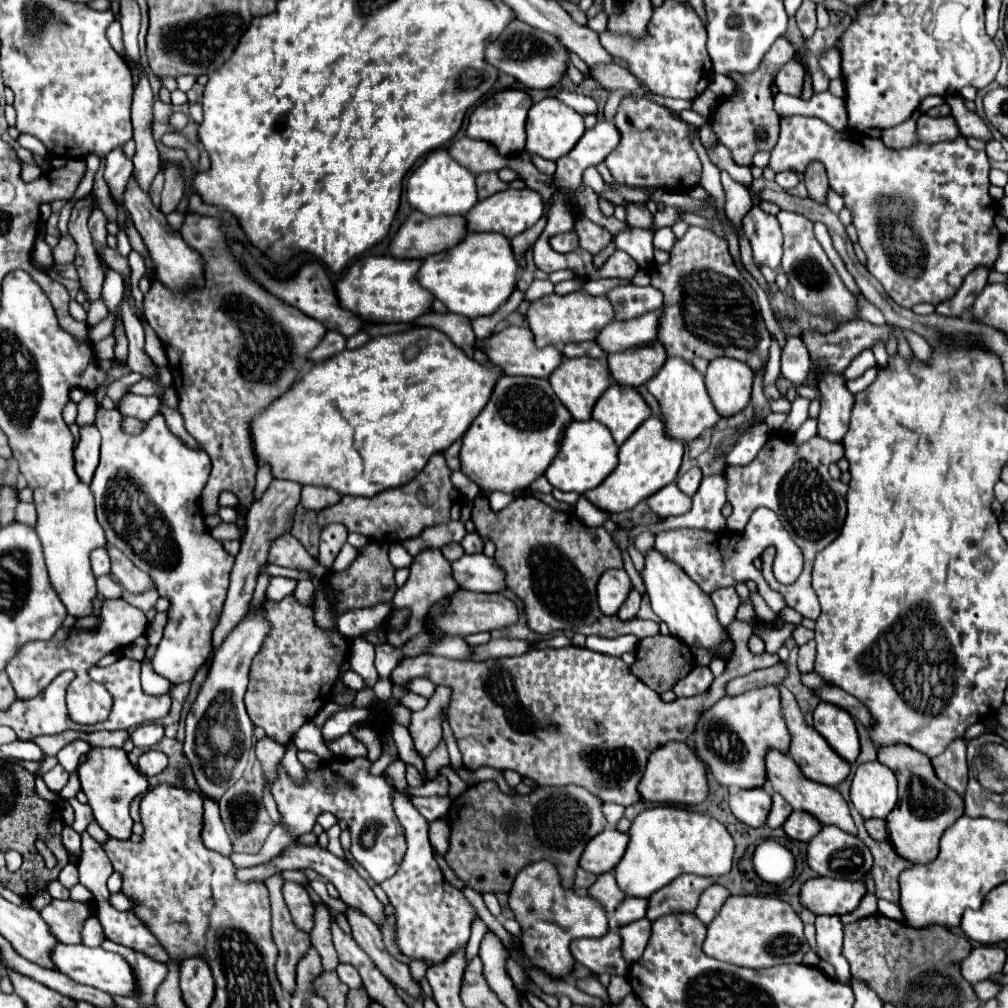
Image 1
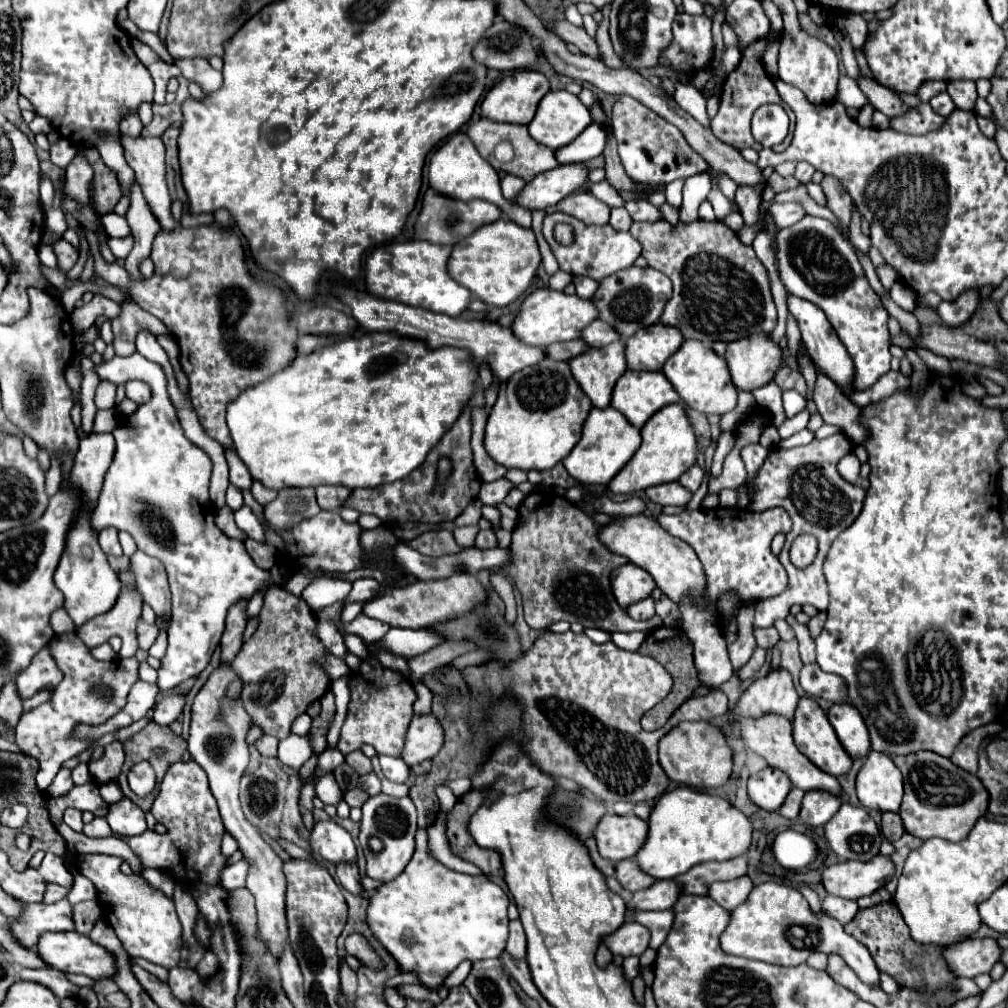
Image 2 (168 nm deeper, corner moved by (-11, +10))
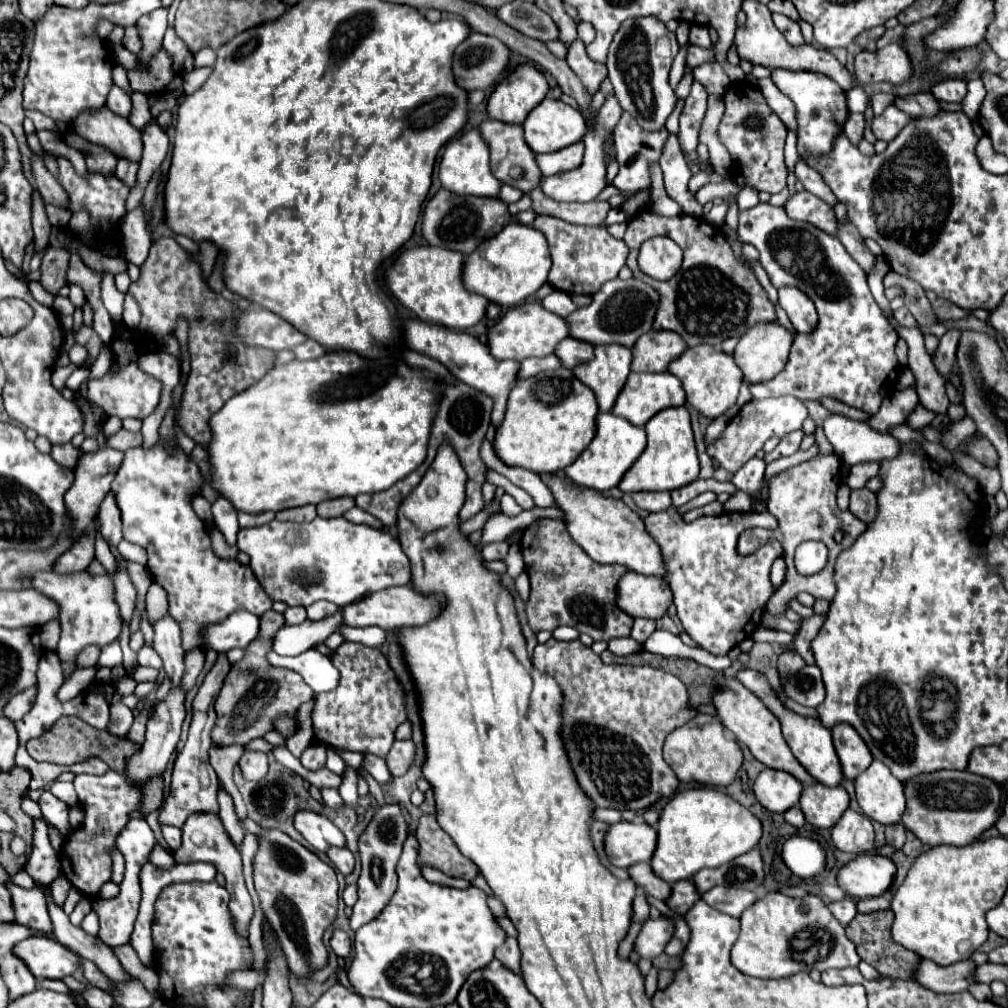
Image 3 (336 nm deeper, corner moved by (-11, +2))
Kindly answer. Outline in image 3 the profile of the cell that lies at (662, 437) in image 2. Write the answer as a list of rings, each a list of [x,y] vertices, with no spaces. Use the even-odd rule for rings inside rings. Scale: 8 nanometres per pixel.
[[[687,406],[667,408],[655,414],[647,424],[647,448],[637,458],[637,462],[627,470],[619,488],[623,492],[641,492],[641,490],[675,490],[687,486],[699,476],[699,460],[693,442],[693,430],[689,420]]]

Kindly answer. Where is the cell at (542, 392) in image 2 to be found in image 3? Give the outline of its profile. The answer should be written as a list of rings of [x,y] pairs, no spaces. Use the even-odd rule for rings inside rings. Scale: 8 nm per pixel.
[[[557,368],[551,372],[541,372],[535,378],[521,380],[513,386],[507,402],[507,412],[503,424],[497,428],[495,434],[495,454],[499,460],[507,466],[523,466],[531,472],[561,472],[569,464],[575,462],[575,458],[589,446],[589,442],[595,436],[595,418],[599,414],[599,406],[595,400],[595,394],[591,388],[587,388],[583,382],[575,378],[575,374],[567,368]]]

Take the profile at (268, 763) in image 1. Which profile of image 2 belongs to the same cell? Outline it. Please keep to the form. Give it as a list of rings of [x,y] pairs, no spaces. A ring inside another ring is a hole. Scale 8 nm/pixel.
[[[263,736],[263,738],[259,738],[257,742],[255,742],[255,746],[257,746],[257,750],[263,754],[263,756],[277,756],[277,746],[279,746],[279,740],[277,738],[271,738],[271,736]]]

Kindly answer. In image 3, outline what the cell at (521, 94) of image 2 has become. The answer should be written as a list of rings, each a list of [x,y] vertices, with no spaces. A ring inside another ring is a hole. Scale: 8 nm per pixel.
[[[525,62],[495,86],[487,100],[487,112],[495,120],[521,124],[547,92],[549,84],[545,76],[533,64]]]

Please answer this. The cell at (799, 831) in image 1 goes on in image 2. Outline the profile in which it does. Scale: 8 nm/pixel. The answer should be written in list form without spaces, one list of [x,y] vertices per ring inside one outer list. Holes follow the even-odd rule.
[[[811,790],[805,792],[803,804],[801,804],[801,822],[811,826],[811,828],[821,828],[825,826],[833,814],[839,810],[841,798],[823,790]]]

